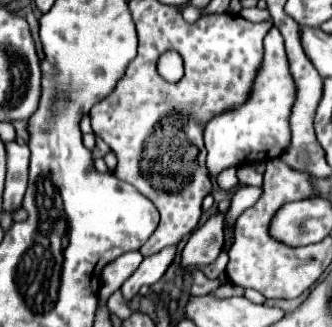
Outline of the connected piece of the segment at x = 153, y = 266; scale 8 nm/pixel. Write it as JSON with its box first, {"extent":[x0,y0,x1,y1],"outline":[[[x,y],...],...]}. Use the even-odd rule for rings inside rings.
{"extent":[121,246,177,302],"outline":[[[167,246],[153,256],[147,256],[141,262],[141,266],[133,272],[133,276],[129,280],[125,280],[125,284],[121,288],[125,300],[129,302],[133,296],[137,296],[141,286],[153,286],[157,280],[161,280],[161,276],[167,272],[171,262],[175,260],[175,252],[177,252],[177,246]]]}

